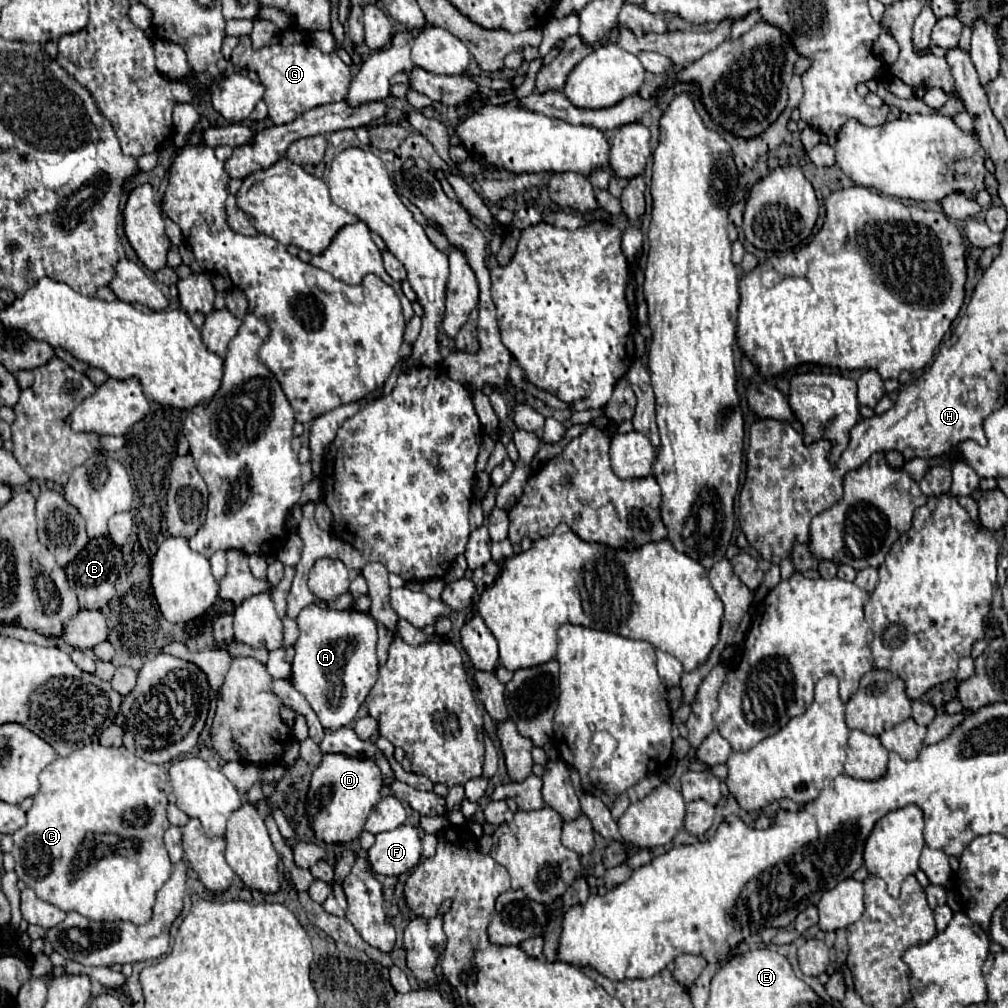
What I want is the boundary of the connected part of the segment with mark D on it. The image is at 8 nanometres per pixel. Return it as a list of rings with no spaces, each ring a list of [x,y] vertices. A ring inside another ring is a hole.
[[[330,753],[312,773],[310,789],[306,795],[306,815],[316,839],[324,843],[350,843],[364,831],[366,817],[372,807],[382,799],[382,773],[374,759],[350,759],[346,755]]]

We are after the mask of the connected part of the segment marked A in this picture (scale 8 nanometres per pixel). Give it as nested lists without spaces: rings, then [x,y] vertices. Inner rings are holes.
[[[304,607],[298,615],[300,639],[292,661],[292,685],[300,691],[326,731],[346,727],[378,679],[376,623],[360,611]]]

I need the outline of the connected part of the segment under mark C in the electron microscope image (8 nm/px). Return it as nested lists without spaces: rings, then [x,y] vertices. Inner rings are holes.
[[[90,743],[90,745],[70,753],[68,757],[58,757],[40,773],[40,791],[34,795],[34,799],[32,799],[34,803],[32,803],[30,811],[26,813],[28,821],[22,829],[18,829],[12,835],[12,839],[14,839],[12,857],[16,861],[14,871],[16,871],[18,879],[22,879],[28,887],[32,887],[42,901],[52,903],[66,913],[78,911],[80,915],[84,915],[90,921],[120,921],[122,919],[122,921],[130,921],[134,925],[142,925],[142,923],[150,921],[156,893],[172,875],[172,863],[170,863],[168,851],[162,843],[162,835],[170,827],[170,823],[166,819],[166,805],[168,805],[170,791],[172,791],[172,787],[168,783],[166,769],[162,765],[142,761],[140,757],[132,755],[126,747],[102,747],[100,743]]]

